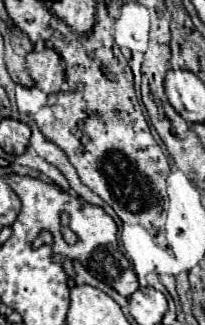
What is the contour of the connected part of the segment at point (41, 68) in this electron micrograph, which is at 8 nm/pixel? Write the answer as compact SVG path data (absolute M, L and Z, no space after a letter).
M55 49L31 51L27 55L27 71L35 81L35 87L45 93L59 93L65 79L63 59Z

